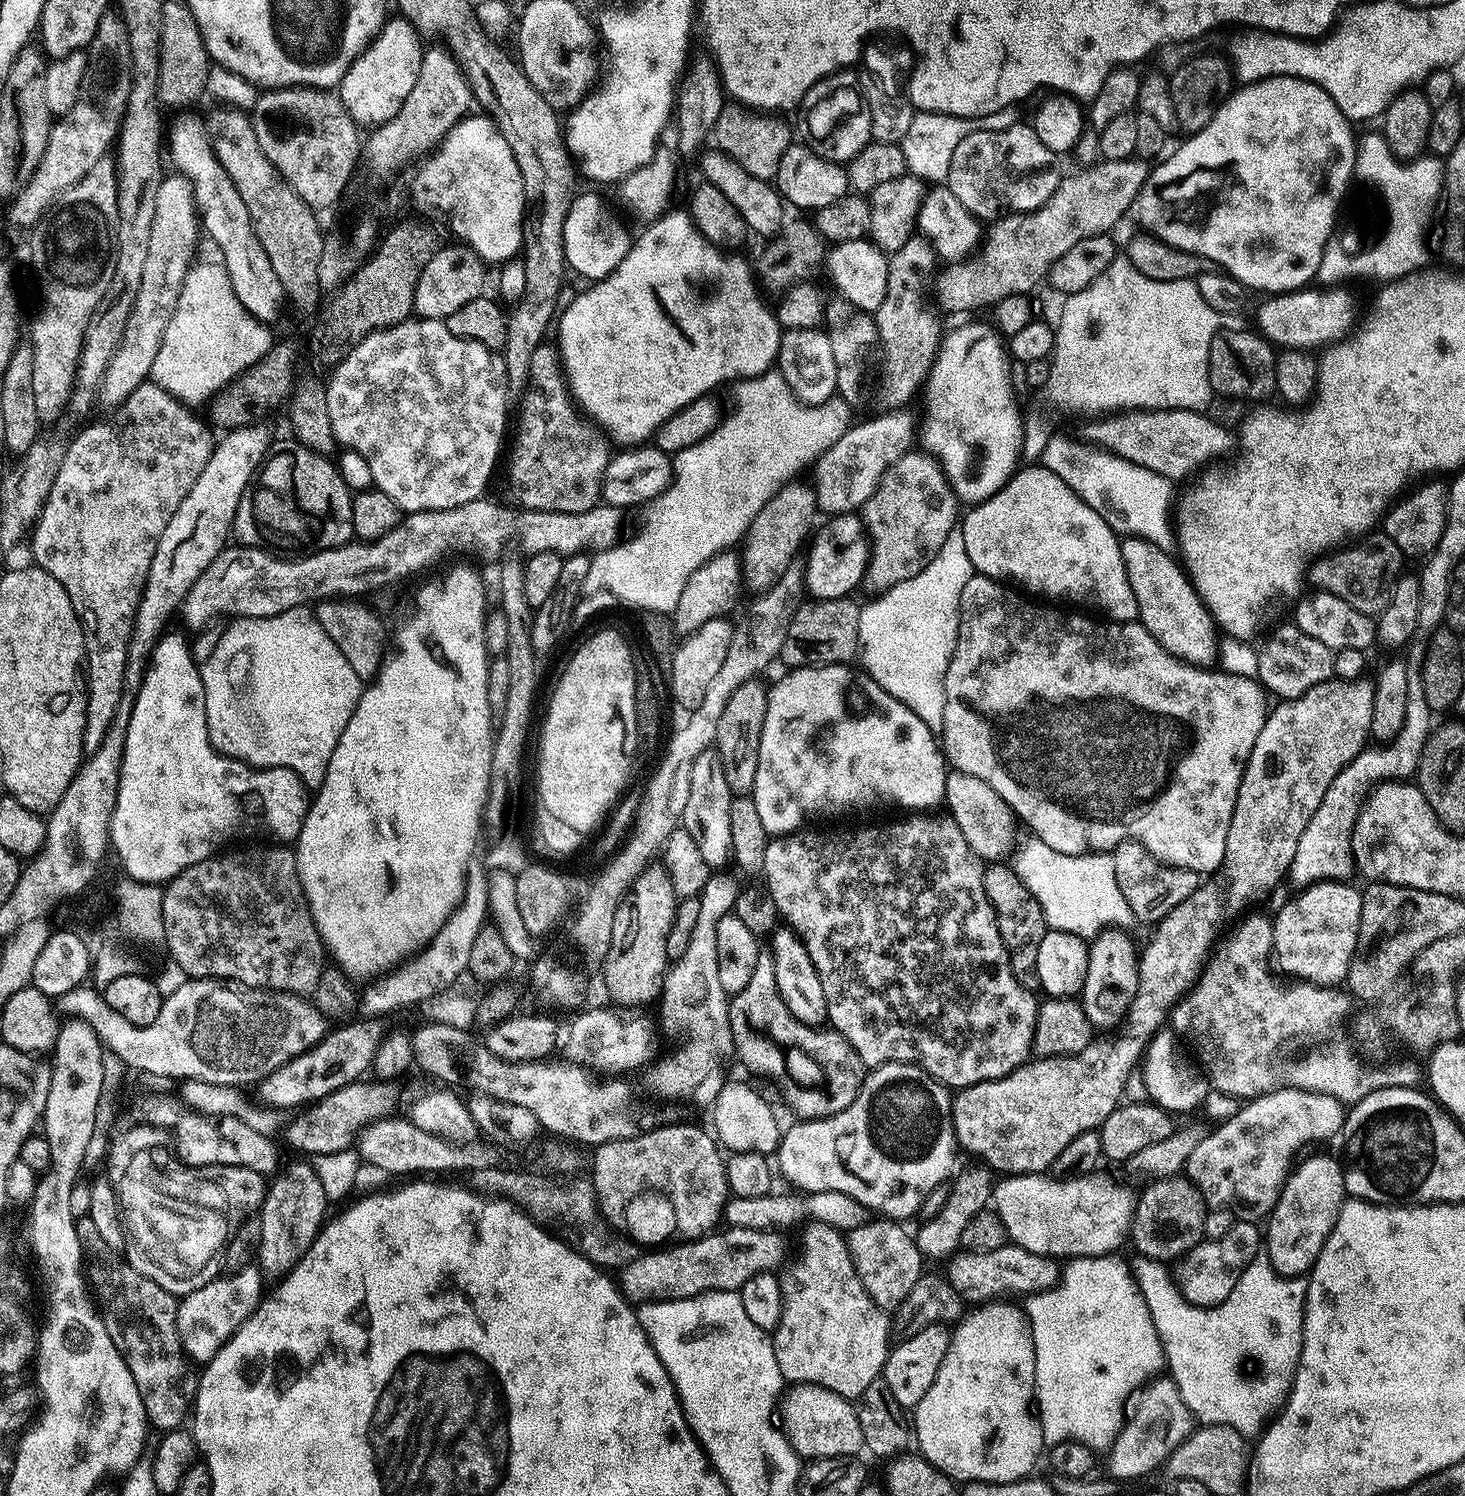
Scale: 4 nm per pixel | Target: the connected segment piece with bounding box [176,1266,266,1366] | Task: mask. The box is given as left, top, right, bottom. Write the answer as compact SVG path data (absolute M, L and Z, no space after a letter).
M249 1266L206 1282L206 1286L183 1297L176 1306L176 1329L181 1349L189 1361L203 1366L212 1360L224 1343L256 1313L265 1292L266 1281L260 1269Z

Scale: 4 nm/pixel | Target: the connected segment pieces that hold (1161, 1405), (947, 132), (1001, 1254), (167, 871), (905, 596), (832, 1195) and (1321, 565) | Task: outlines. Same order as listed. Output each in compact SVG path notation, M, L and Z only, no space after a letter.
M1156 1378L1146 1384L1134 1397L1134 1407L1130 1415L1125 1419L1120 1427L1120 1433L1116 1436L1112 1447L1107 1449L1108 1472L1112 1476L1117 1476L1120 1480L1132 1480L1135 1476L1144 1476L1147 1472L1152 1472L1156 1467L1167 1465L1168 1459L1182 1446L1182 1442L1194 1430L1194 1417L1192 1411L1182 1402L1182 1394L1178 1386L1171 1378Z
M1013 103L1002 110L994 110L994 114L989 116L975 116L974 118L917 111L910 122L910 130L906 130L906 138L902 138L899 143L902 154L906 158L907 171L924 182L947 181L950 158L958 147L958 142L962 142L966 134L974 134L982 130L1006 130L1014 126L1018 123L1017 110L1017 105Z
M1011 1242L1003 1244L998 1250L978 1252L960 1250L947 1261L946 1279L960 1299L965 1302L988 1302L1002 1298L1006 1292L1045 1292L1060 1279L1061 1265L1055 1259L1027 1252L1025 1248Z
M165 634L156 644L156 651L152 659L148 661L148 671L140 687L138 699L132 707L132 722L126 730L126 746L124 747L124 766L118 782L118 798L116 799L116 813L112 816L112 831L110 844L114 849L114 856L120 859L124 867L124 874L134 880L140 880L144 884L163 885L165 882L177 876L182 870L194 866L197 860L205 860L217 851L219 844L232 840L235 836L265 836L268 842L292 842L300 835L304 819L308 813L310 803L309 789L304 787L304 781L294 770L289 768L254 768L251 764L242 764L231 760L212 747L206 738L204 727L204 700L202 678L198 674L198 665L190 659L190 644L187 639L180 636Z
M957 526L950 530L946 542L942 542L942 550L934 554L934 558L914 578L906 578L906 582L898 582L890 590L879 593L867 605L861 607L858 618L858 649L859 659L864 659L863 671L871 676L882 690L886 690L898 702L902 702L926 726L933 730L944 727L944 711L946 710L946 694L944 693L944 679L946 670L952 661L952 655L956 653L956 639L958 638L958 626L960 625L960 599L966 582L974 575L974 569L970 558L966 556L966 538L963 527Z
M822 1190L821 1192L809 1192L807 1194L794 1194L796 1196L776 1196L769 1194L762 1198L738 1198L732 1196L724 1206L723 1219L733 1228L749 1228L750 1230L782 1230L786 1224L792 1224L795 1220L803 1221L811 1218L813 1221L828 1224L831 1228L839 1228L848 1232L853 1228L868 1223L870 1209L842 1194L838 1190Z
M1372 534L1314 560L1306 573L1306 580L1313 589L1334 594L1334 598L1350 602L1354 610L1362 610L1362 614L1376 618L1387 610L1396 582L1405 571L1404 563L1404 552L1394 546L1389 536Z

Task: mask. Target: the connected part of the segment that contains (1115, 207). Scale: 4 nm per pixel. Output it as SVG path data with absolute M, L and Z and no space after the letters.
M1143 159L1131 160L1105 160L1100 164L1088 168L1085 172L1076 172L1073 176L1065 175L1060 181L1058 190L1050 194L1050 198L1041 208L1032 212L1013 212L1010 216L1001 216L1000 219L991 221L989 230L983 237L975 254L967 258L949 263L935 273L936 300L940 303L939 311L944 312L972 312L975 308L991 309L999 300L1007 296L1023 296L1031 293L1031 288L1036 288L1047 281L1048 272L1073 246L1078 246L1086 238L1094 238L1111 233L1112 227L1132 212L1132 203L1136 195L1142 190L1150 171L1149 165Z

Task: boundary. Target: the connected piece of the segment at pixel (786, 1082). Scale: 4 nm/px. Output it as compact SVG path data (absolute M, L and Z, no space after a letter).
M761 950L750 982L729 999L728 1021L735 1059L740 1059L750 1071L773 1080L796 1118L824 1120L854 1102L866 1075L862 1058L840 1032L823 1032L823 1027L798 1022L786 1010L786 1002L778 994L778 982L774 982L771 951Z

